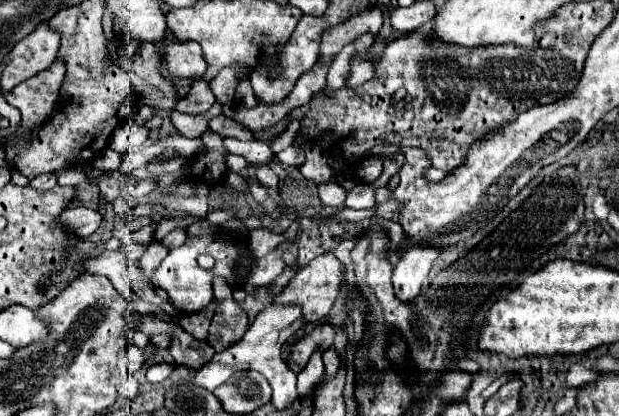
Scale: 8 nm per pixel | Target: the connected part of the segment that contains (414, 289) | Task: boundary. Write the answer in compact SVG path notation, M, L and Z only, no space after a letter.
M416 245L406 249L406 255L398 261L392 271L392 285L396 297L402 303L410 303L420 295L424 279L428 277L434 261L438 257L438 249L432 245Z

